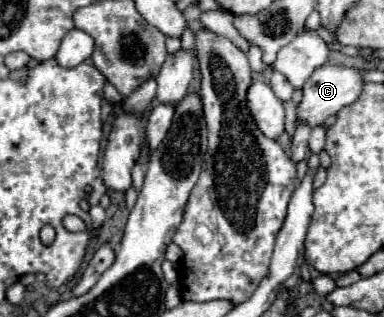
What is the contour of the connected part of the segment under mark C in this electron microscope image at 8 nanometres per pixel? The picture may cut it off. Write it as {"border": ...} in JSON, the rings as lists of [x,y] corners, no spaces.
{"border":[[[331,66],[319,68],[313,72],[313,76],[303,86],[303,100],[297,106],[297,122],[307,122],[311,126],[321,124],[327,116],[337,114],[341,108],[353,104],[361,90],[363,90],[363,70],[361,68],[347,68],[347,66]]]}

